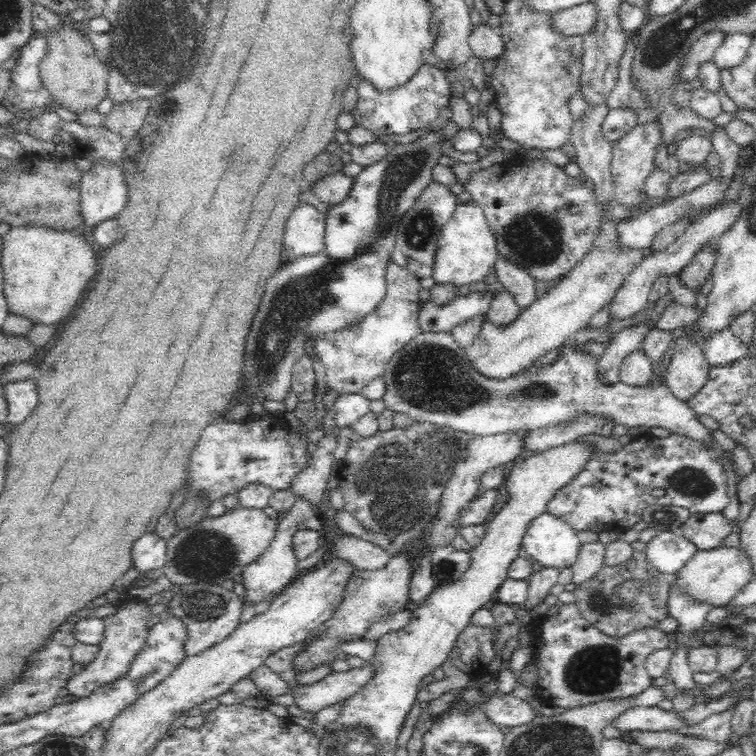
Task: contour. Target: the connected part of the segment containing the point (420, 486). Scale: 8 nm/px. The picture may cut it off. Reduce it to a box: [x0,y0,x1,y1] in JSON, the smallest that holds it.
[338,420,471,537]

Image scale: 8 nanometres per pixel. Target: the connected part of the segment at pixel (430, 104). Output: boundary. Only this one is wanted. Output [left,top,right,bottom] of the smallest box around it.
[351,62,450,136]

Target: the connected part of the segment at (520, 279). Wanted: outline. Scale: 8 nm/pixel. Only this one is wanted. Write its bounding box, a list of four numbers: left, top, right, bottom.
[495,258,535,309]

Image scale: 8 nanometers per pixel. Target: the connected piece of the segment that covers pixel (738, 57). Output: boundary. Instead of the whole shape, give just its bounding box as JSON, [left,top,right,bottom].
[712,32,752,69]

